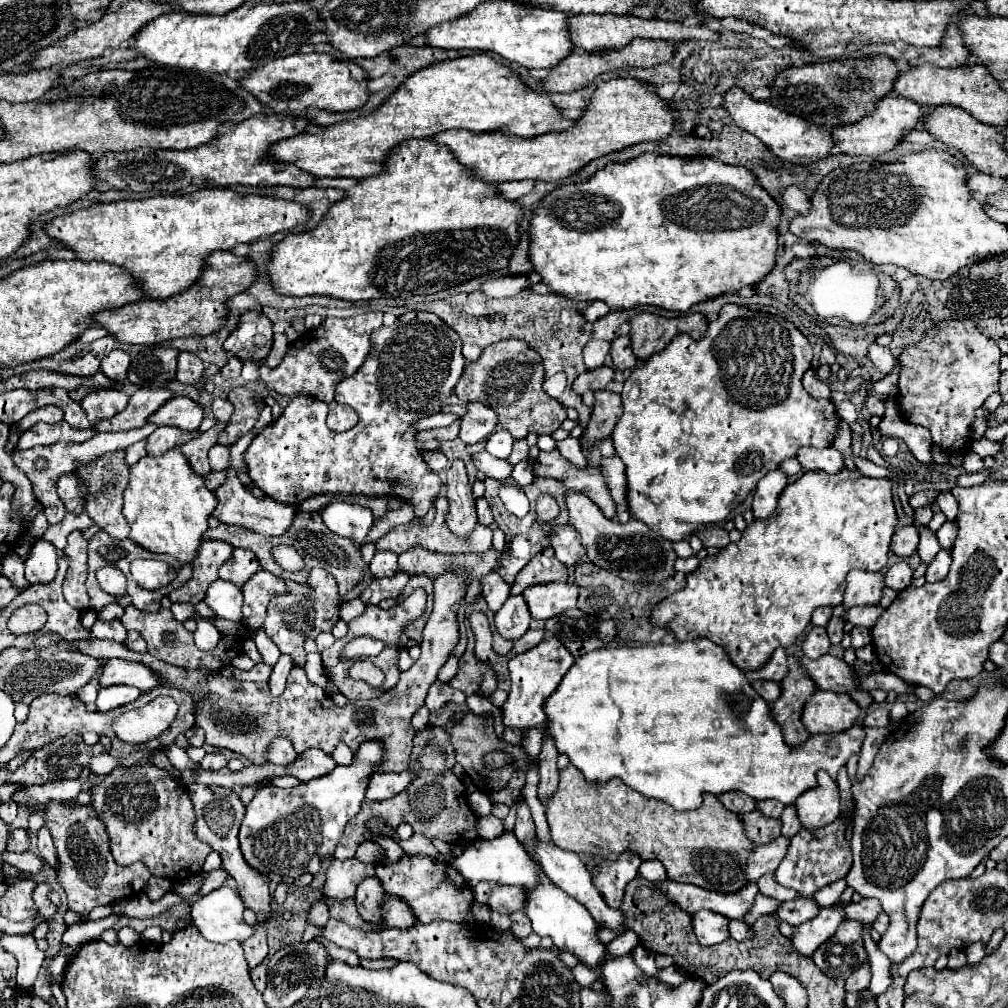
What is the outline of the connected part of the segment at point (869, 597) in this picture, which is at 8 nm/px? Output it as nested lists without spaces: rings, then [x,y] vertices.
[[[851,569],[847,573],[847,589],[845,589],[845,599],[843,607],[855,607],[855,605],[879,605],[883,597],[885,581],[881,571],[861,571],[861,569]]]

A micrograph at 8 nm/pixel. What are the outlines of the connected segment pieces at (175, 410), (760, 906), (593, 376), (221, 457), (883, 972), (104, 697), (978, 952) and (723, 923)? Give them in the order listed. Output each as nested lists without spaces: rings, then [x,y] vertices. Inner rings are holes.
[[[173,397],[163,407],[151,415],[151,423],[155,425],[175,425],[185,431],[199,429],[203,419],[203,405],[195,403],[189,397]]]
[[[759,893],[759,895],[755,897],[755,903],[753,903],[753,911],[751,911],[751,915],[747,915],[747,921],[745,921],[745,923],[751,925],[751,923],[755,923],[755,919],[757,919],[759,915],[763,915],[763,913],[775,913],[779,905],[781,905],[781,901]]]
[[[603,365],[603,367],[599,367],[599,369],[581,373],[581,375],[573,381],[571,389],[573,389],[577,395],[583,395],[587,389],[591,389],[591,391],[605,389],[605,385],[607,385],[611,379],[613,379],[613,369]]]
[[[215,443],[209,451],[209,461],[211,461],[213,471],[223,471],[231,463],[231,449],[227,445]]]
[[[865,925],[865,947],[869,953],[869,965],[871,965],[871,995],[881,995],[891,987],[891,961],[877,949],[877,943],[869,935],[871,925]]]
[[[115,685],[115,687],[99,689],[99,695],[97,695],[95,703],[97,703],[99,711],[109,711],[109,709],[115,709],[115,707],[121,707],[121,705],[127,705],[127,703],[135,701],[139,695],[141,695],[141,691],[135,689],[135,687]]]
[[[973,943],[971,947],[965,949],[967,955],[967,965],[975,965],[985,957],[985,945],[983,943]]]
[[[713,911],[693,915],[693,931],[701,945],[717,945],[729,937],[729,919]]]

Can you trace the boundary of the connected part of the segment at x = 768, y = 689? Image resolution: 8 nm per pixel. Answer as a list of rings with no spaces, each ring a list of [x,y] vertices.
[[[753,681],[753,687],[769,703],[775,703],[775,699],[781,695],[781,683],[777,681]]]

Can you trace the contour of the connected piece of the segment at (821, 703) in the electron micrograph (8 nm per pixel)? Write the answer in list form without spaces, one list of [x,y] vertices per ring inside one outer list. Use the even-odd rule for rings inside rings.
[[[815,691],[815,695],[803,707],[803,725],[811,735],[817,733],[841,733],[855,725],[855,719],[861,717],[861,707],[847,695],[847,693],[833,693],[833,691]]]

